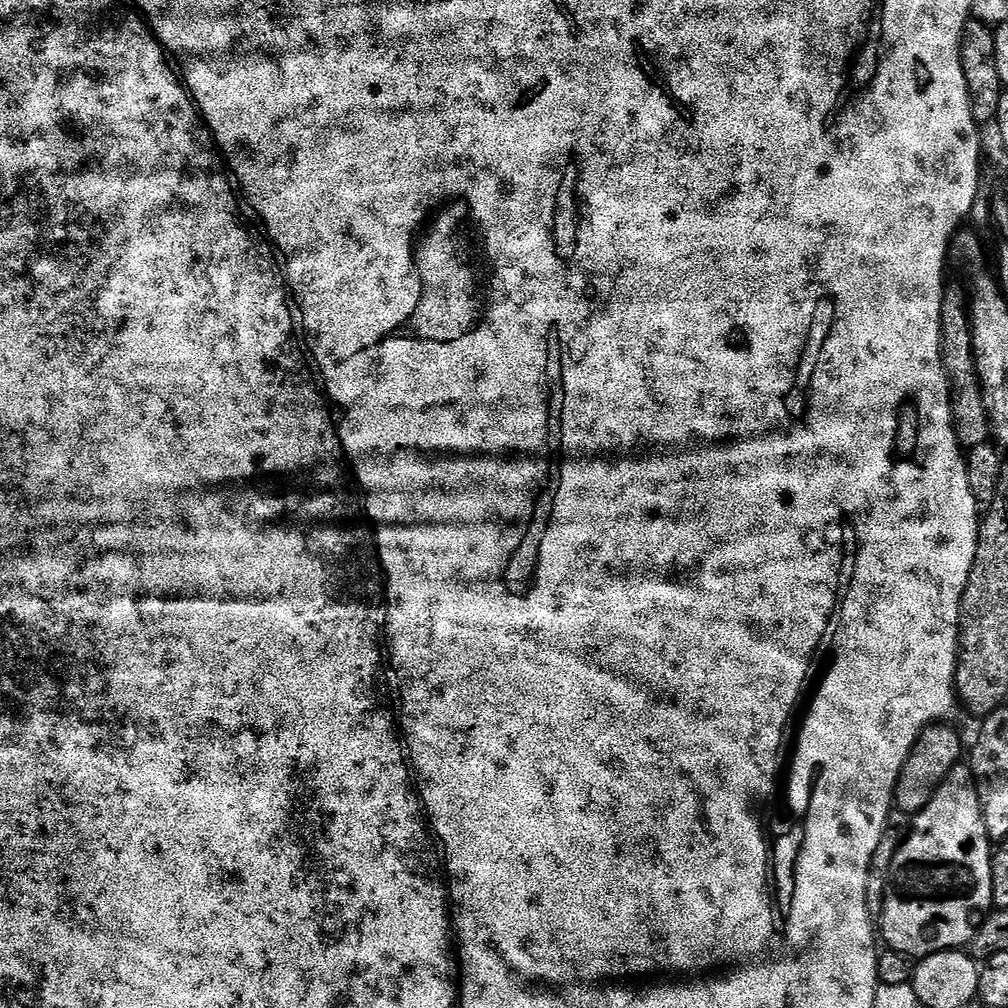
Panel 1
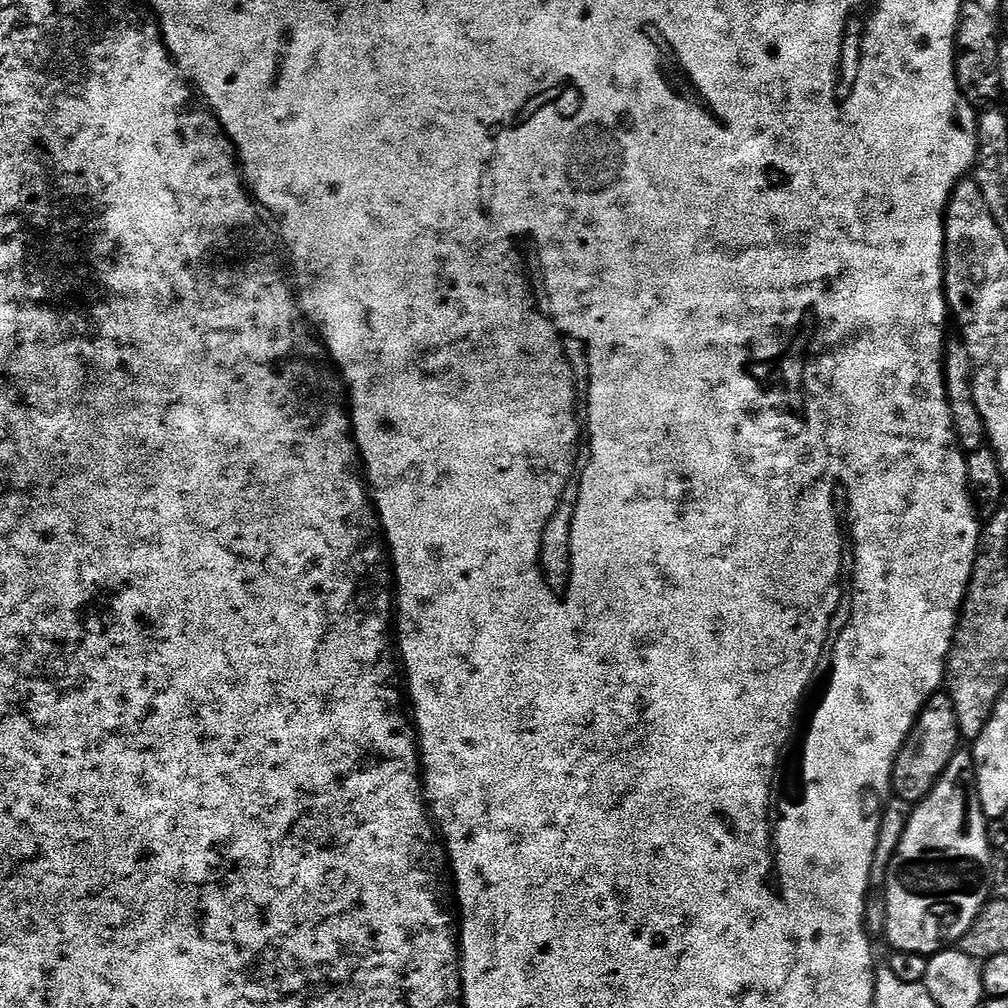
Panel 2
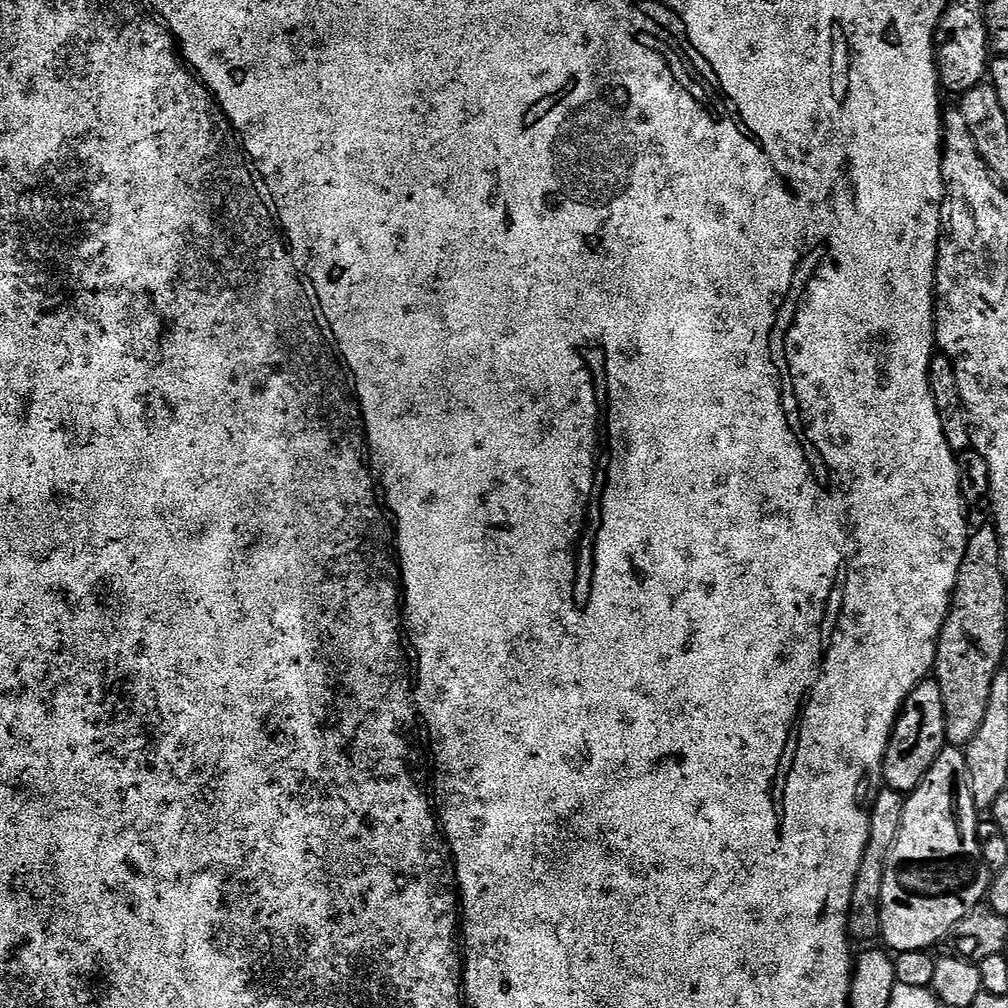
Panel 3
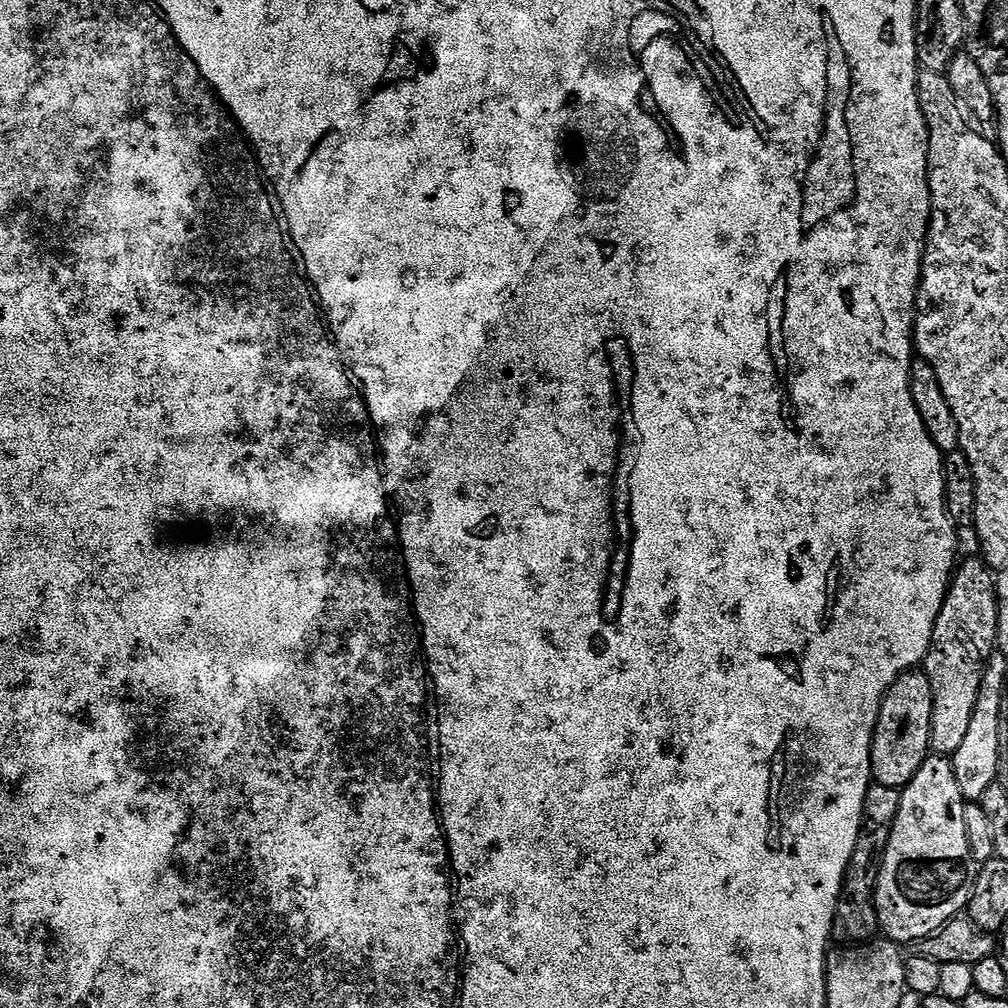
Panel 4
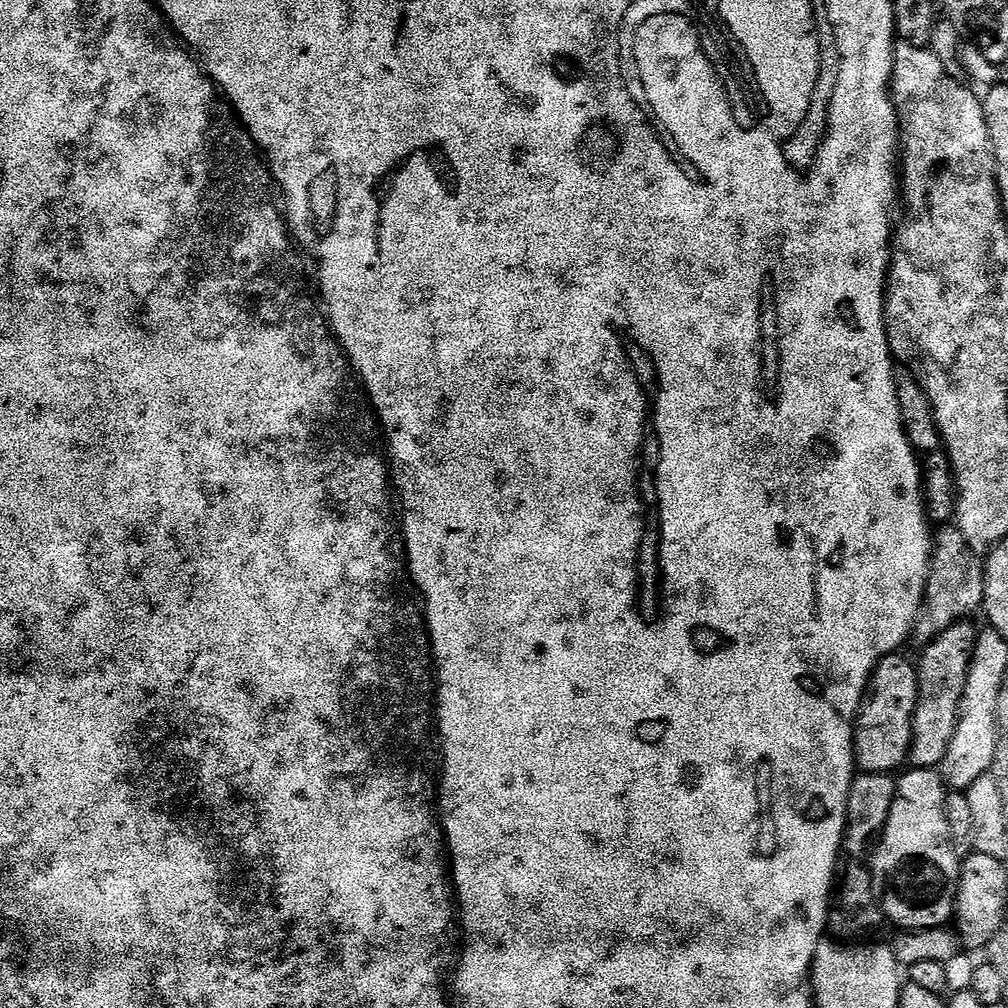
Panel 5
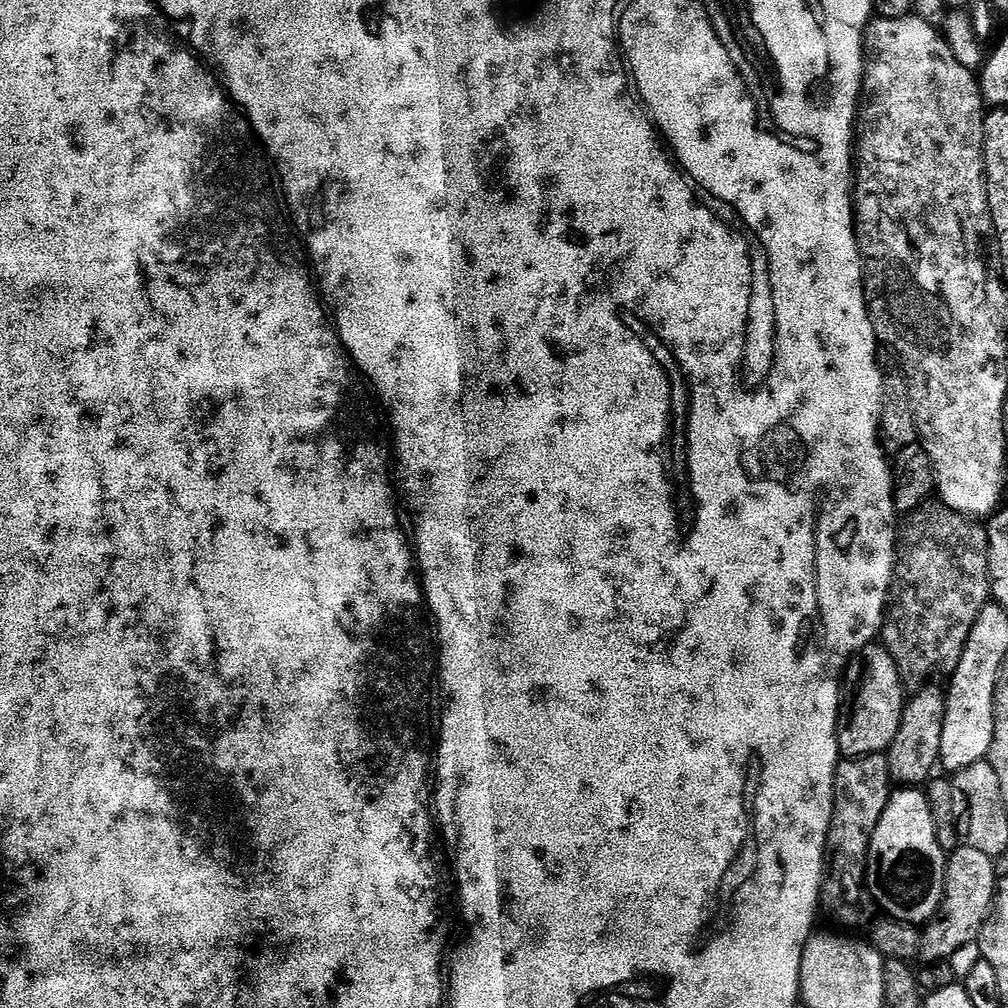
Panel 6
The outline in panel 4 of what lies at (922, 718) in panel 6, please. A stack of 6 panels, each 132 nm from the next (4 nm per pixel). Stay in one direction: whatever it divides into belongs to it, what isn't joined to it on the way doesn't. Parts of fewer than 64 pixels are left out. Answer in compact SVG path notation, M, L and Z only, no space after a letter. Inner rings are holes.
M961 559L953 571L952 582L936 619L930 650L925 654L922 665L922 670L928 675L934 702L930 738L931 751L935 755L951 758L970 730L970 718L978 702L984 668L996 648L996 581L993 569L983 559Z

